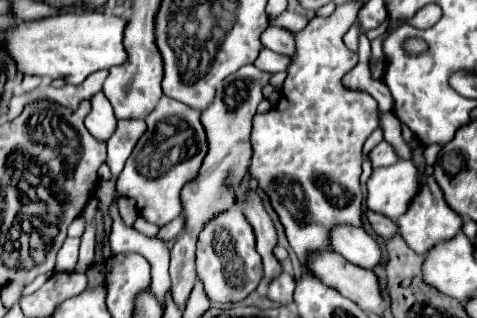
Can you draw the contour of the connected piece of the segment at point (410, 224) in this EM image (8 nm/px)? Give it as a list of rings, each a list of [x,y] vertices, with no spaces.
[[[417,144],[411,150],[411,162],[419,168],[421,174],[421,184],[419,184],[419,192],[415,196],[415,200],[411,200],[407,212],[403,216],[399,216],[399,220],[395,220],[399,234],[403,236],[403,240],[407,242],[407,246],[411,246],[411,250],[415,250],[417,254],[427,254],[437,242],[441,240],[449,240],[453,238],[459,230],[461,230],[461,218],[457,212],[451,212],[451,208],[447,208],[447,202],[443,200],[443,192],[437,186],[437,182],[431,176],[425,176],[425,158],[423,158],[423,144]]]

